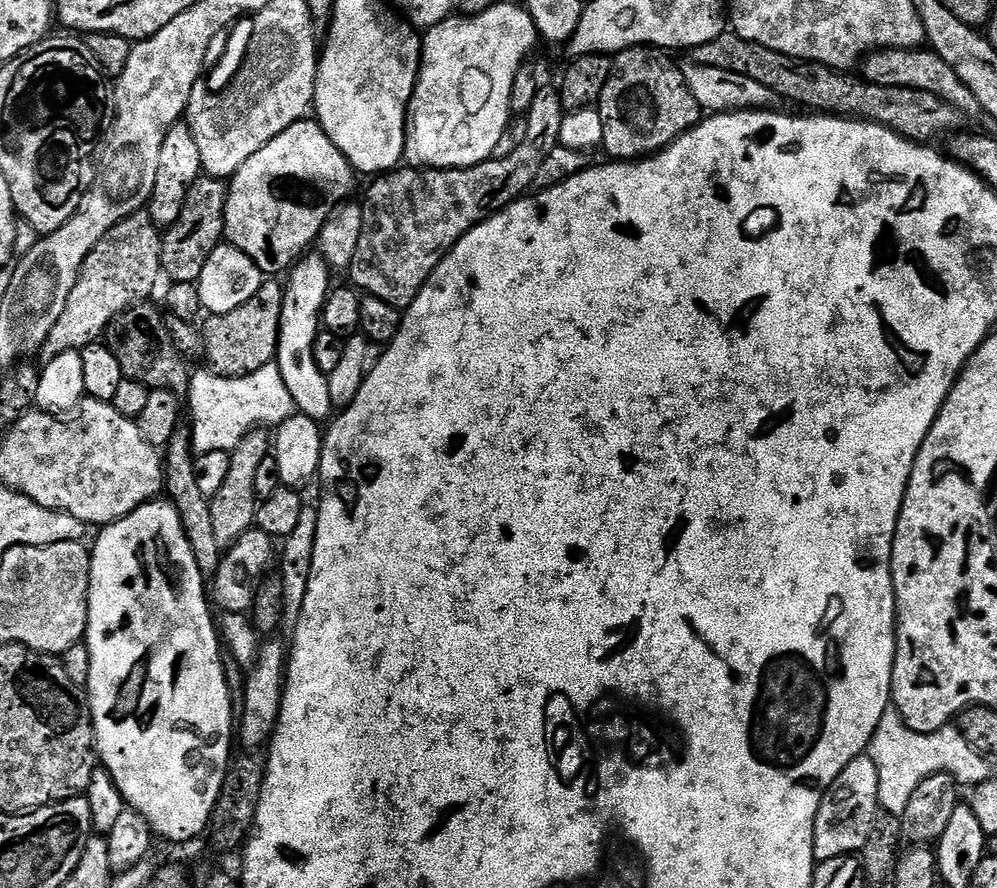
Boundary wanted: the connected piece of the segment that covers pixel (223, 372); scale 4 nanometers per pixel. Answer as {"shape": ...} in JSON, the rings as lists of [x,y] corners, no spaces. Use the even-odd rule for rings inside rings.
{"shape":[[[265,279],[264,284],[258,290],[250,302],[238,306],[238,310],[230,310],[230,314],[209,315],[208,321],[202,324],[202,335],[204,337],[203,359],[208,360],[207,367],[218,376],[245,376],[254,370],[262,370],[262,366],[273,363],[276,359],[276,347],[279,344],[279,324],[282,318],[282,306],[284,298],[284,287],[279,279]]]}

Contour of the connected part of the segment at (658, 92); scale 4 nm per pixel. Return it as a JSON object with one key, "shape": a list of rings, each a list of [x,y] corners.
{"shape":[[[641,46],[627,48],[615,57],[612,77],[606,82],[606,90],[600,95],[599,110],[602,118],[603,151],[608,151],[613,161],[635,162],[657,152],[664,151],[684,132],[688,132],[702,119],[702,109],[694,102],[694,94],[686,86],[681,65],[671,60],[667,51]]]}

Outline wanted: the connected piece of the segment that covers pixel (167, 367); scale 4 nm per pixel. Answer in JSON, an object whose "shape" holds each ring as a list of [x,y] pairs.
{"shape":[[[137,302],[112,319],[106,343],[114,358],[118,358],[118,366],[122,366],[124,379],[142,382],[150,390],[167,390],[184,398],[188,395],[190,368],[174,346],[164,318],[165,313],[159,312],[152,302]]]}

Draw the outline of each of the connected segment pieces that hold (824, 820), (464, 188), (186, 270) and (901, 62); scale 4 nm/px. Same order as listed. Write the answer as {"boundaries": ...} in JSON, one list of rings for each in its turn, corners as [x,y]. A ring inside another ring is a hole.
{"boundaries":[[[[865,754],[854,758],[838,778],[824,791],[822,802],[818,806],[818,814],[814,822],[814,854],[817,861],[850,856],[859,853],[866,846],[866,838],[870,838],[870,826],[874,826],[878,813],[881,811],[878,798],[878,770],[874,770],[874,762]]],[[[542,86],[534,97],[530,110],[523,117],[522,127],[526,138],[506,158],[484,160],[478,166],[469,168],[401,166],[377,175],[373,179],[376,181],[369,186],[368,193],[362,199],[362,234],[358,237],[358,250],[354,250],[350,269],[351,283],[361,293],[382,298],[382,302],[390,302],[390,306],[395,308],[408,309],[412,305],[412,299],[422,290],[430,274],[434,274],[442,258],[471,228],[521,199],[535,185],[542,162],[546,162],[550,150],[559,145],[564,114],[559,87]]],[[[201,174],[194,186],[190,186],[190,194],[186,194],[186,202],[182,206],[182,214],[178,214],[178,222],[168,227],[160,242],[160,267],[172,284],[196,284],[199,281],[210,254],[214,254],[216,247],[225,239],[227,197],[228,184],[219,176]]],[[[923,47],[882,48],[879,52],[870,52],[862,61],[862,75],[865,80],[878,86],[906,86],[914,90],[926,90],[926,94],[938,94],[938,98],[950,102],[950,106],[965,114],[981,111],[978,98],[960,81],[958,74],[954,74],[953,68],[947,62],[942,62],[937,52]]]]}

